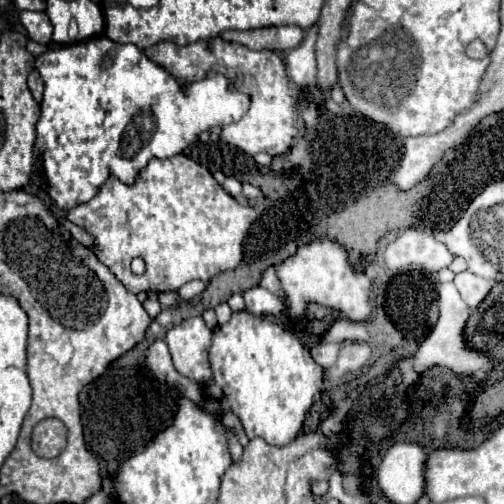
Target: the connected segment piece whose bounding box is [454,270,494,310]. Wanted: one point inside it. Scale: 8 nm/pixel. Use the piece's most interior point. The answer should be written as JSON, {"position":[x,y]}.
{"position":[473,288]}

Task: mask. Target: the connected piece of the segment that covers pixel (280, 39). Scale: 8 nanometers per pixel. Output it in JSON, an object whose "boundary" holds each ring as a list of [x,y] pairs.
{"boundary":[[[270,26],[256,30],[224,30],[220,34],[226,42],[236,42],[252,50],[292,50],[302,42],[302,30],[298,26]]]}

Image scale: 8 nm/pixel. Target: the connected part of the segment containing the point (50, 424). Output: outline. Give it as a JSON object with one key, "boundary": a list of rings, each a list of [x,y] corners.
{"boundary":[[[46,418],[32,432],[32,450],[38,456],[54,458],[64,450],[64,424],[58,418]]]}

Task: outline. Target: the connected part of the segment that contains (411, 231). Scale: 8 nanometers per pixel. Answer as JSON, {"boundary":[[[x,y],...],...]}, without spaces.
{"boundary":[[[412,226],[398,234],[398,238],[386,248],[384,260],[390,268],[404,268],[404,266],[418,266],[424,270],[438,272],[452,262],[452,254],[448,248],[438,242],[430,228],[426,226]]]}

